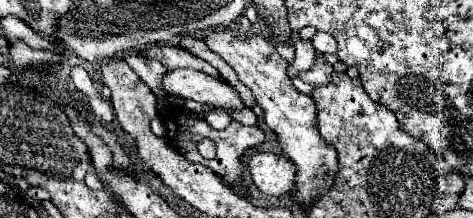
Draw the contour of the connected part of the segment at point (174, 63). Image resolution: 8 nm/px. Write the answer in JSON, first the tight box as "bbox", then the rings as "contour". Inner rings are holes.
{"bbox":[143,47,218,77],"contour":[[[151,47],[143,53],[147,59],[155,59],[159,63],[165,65],[167,71],[179,68],[191,68],[207,73],[208,75],[218,77],[218,71],[207,61],[191,55],[189,51],[181,49],[181,47]]]}

